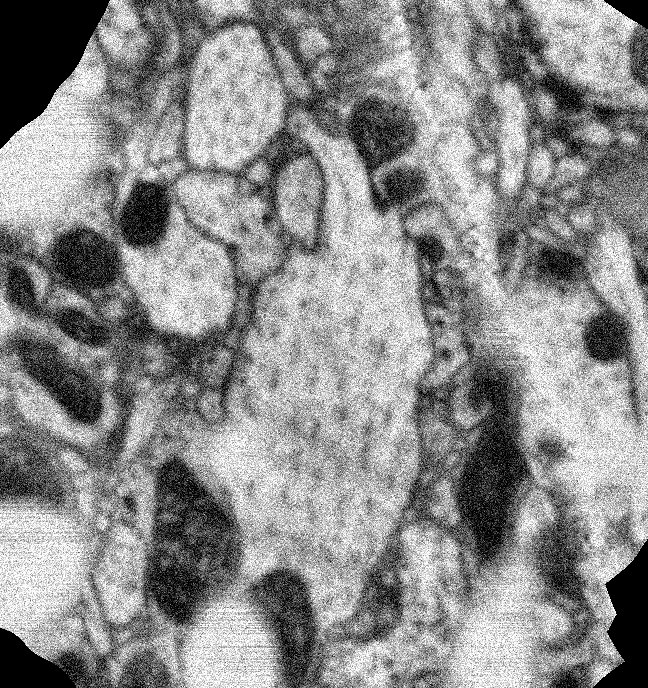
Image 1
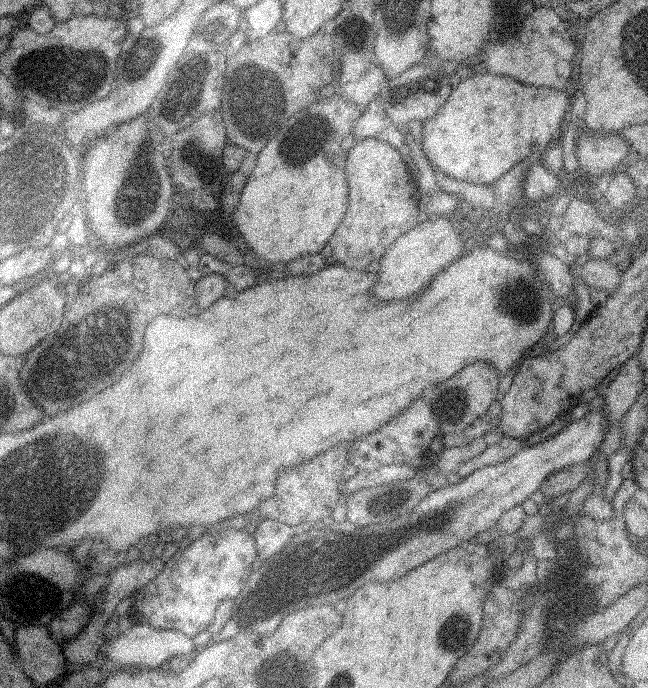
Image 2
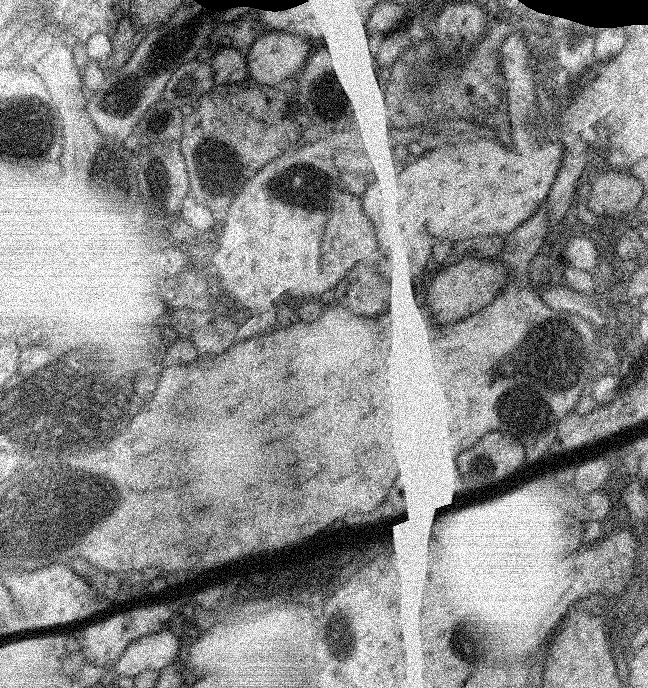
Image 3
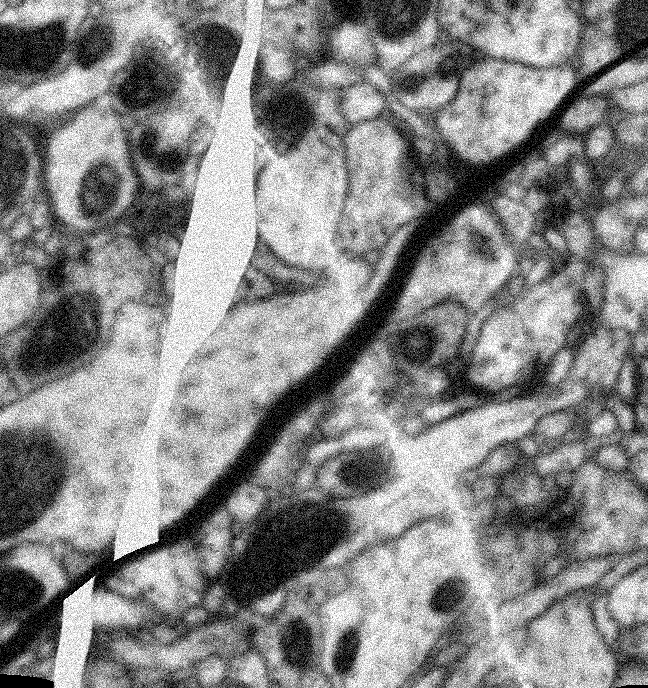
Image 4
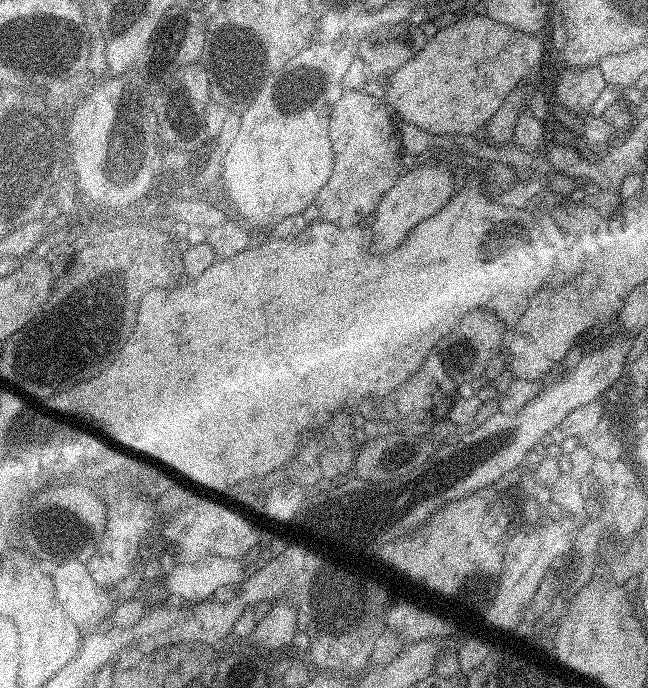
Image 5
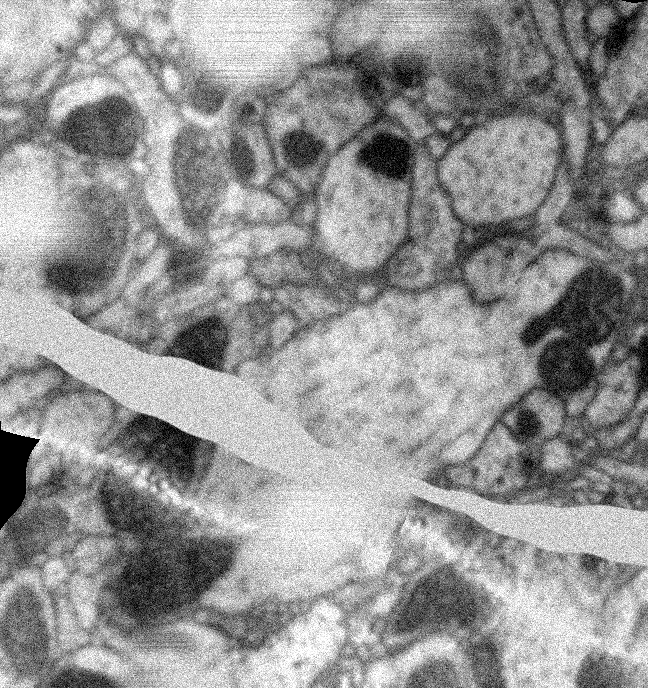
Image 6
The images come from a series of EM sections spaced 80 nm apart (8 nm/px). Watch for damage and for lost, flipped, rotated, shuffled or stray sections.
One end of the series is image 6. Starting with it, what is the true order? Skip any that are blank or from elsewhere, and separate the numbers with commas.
6, 3, 1, 5, 2, 4

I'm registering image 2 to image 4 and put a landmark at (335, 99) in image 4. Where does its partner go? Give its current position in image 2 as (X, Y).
(338, 122)

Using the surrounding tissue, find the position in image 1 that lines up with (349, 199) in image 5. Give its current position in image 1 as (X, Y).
(257, 254)

